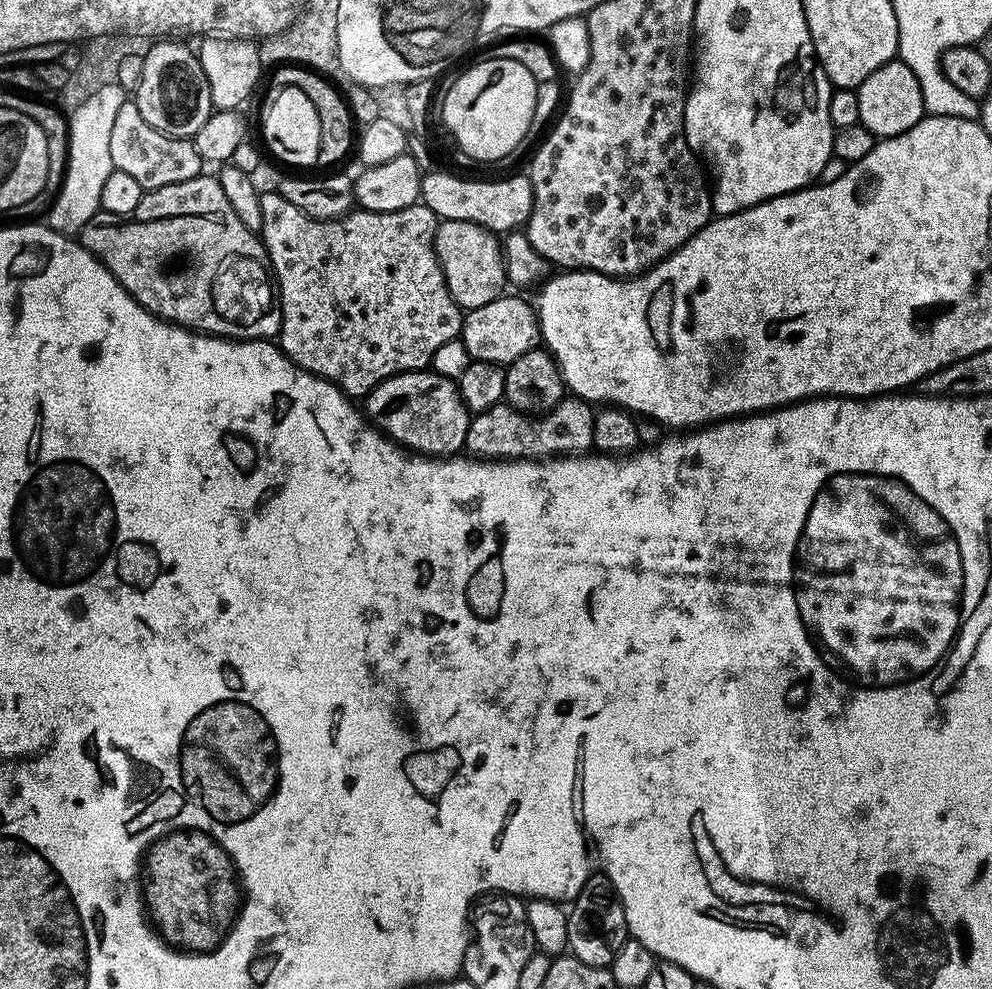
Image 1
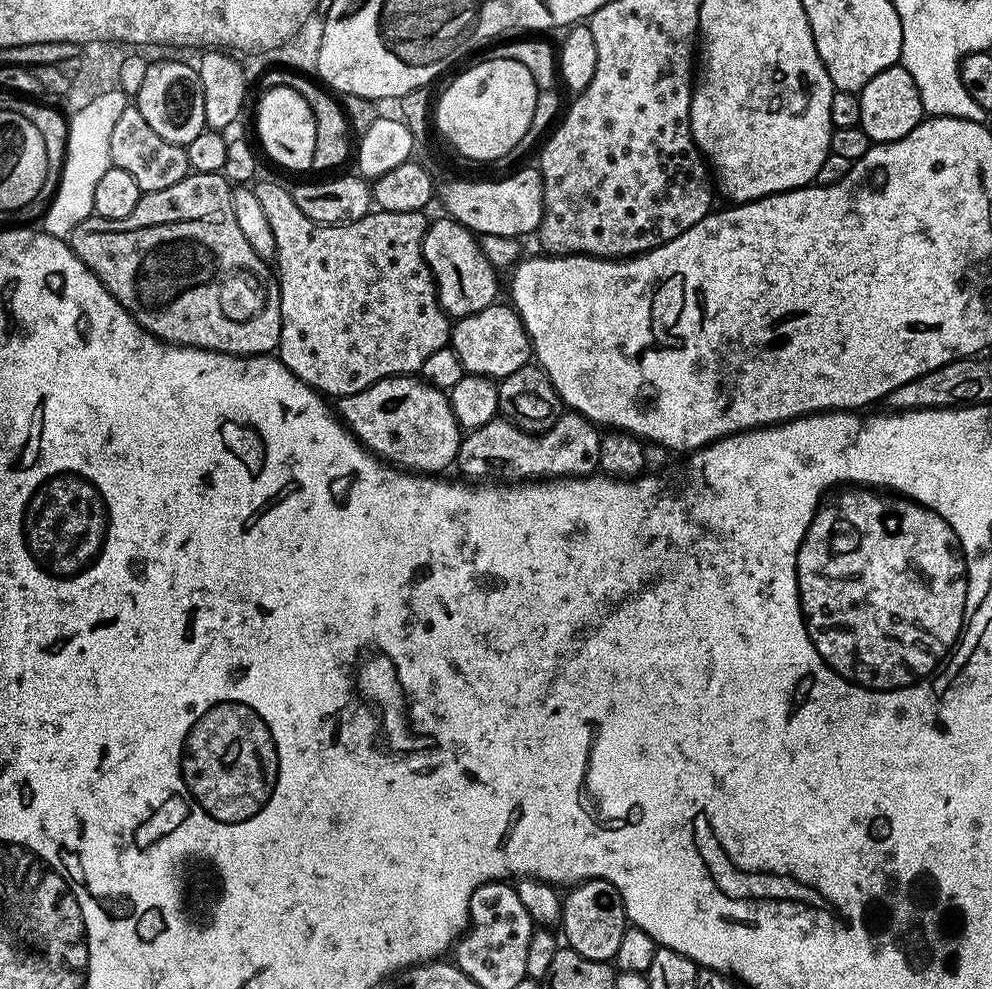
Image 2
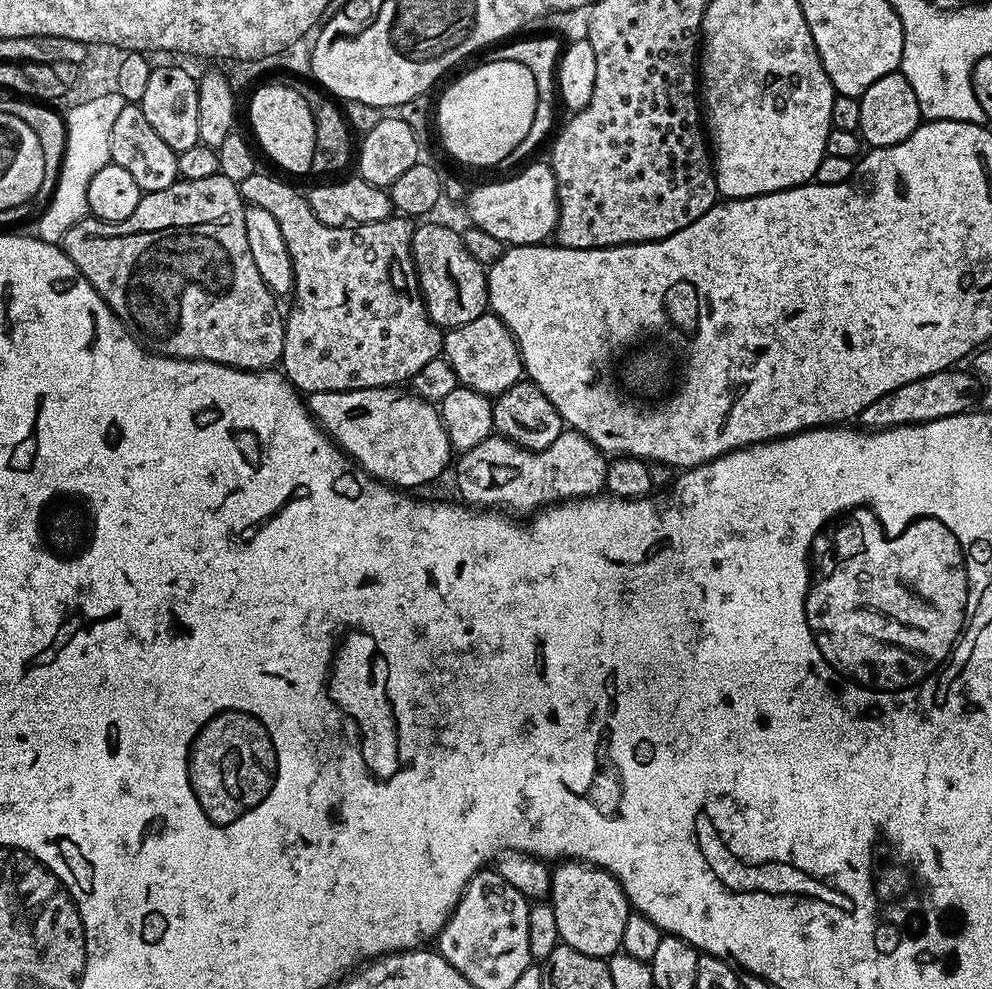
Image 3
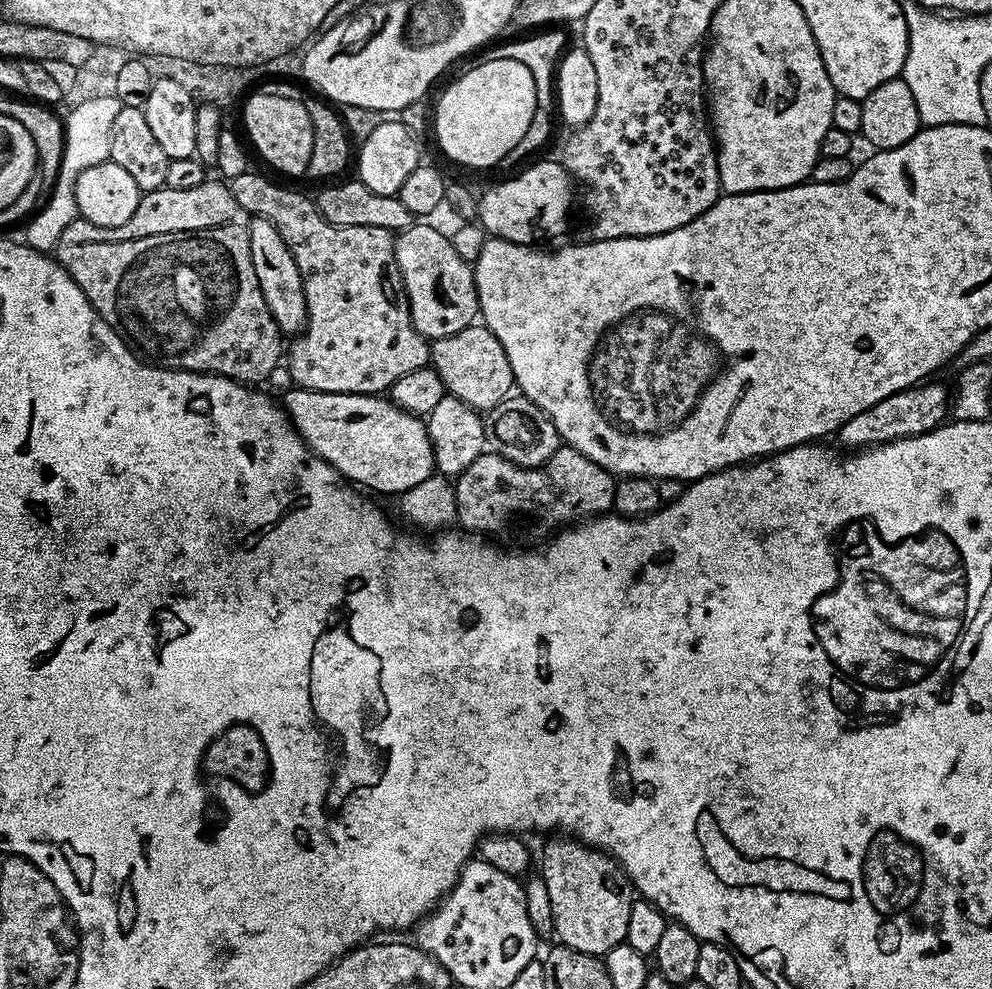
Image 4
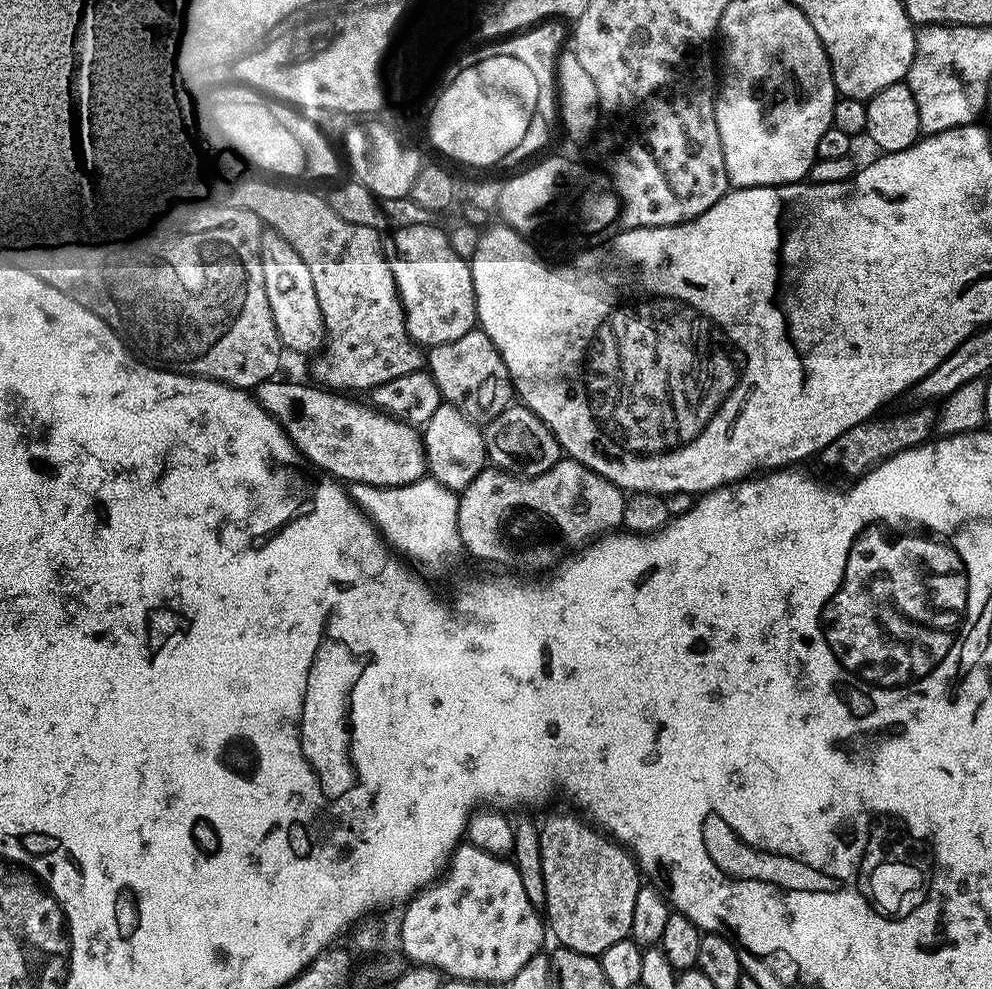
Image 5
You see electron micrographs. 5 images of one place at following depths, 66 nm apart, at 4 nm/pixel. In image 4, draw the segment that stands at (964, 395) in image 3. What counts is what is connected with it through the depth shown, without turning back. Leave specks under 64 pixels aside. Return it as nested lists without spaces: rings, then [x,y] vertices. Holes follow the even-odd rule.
[[[932,383],[913,384],[911,388],[890,394],[890,398],[882,398],[882,402],[870,406],[870,410],[854,414],[850,422],[840,427],[839,447],[844,450],[863,450],[877,444],[889,444],[902,438],[921,436],[940,427],[950,416],[950,392],[942,385]]]

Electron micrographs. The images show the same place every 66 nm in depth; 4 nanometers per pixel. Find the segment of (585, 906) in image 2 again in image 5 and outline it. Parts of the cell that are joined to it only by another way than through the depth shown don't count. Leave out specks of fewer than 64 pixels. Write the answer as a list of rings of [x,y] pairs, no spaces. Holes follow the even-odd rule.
[[[556,812],[539,825],[542,878],[546,882],[543,911],[559,947],[598,958],[614,942],[631,937],[634,902],[642,885],[642,873],[636,857],[620,841],[576,816]]]

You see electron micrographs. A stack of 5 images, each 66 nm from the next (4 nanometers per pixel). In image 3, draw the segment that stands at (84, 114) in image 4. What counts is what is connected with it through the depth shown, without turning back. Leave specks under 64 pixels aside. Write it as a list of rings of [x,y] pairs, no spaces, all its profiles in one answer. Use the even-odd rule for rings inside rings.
[[[117,92],[103,95],[102,98],[91,99],[82,106],[68,108],[66,112],[67,140],[65,142],[64,157],[60,164],[59,179],[51,189],[52,201],[44,208],[34,228],[35,235],[51,244],[60,244],[66,230],[74,226],[79,220],[89,215],[86,190],[90,178],[102,170],[102,166],[110,163],[110,134],[114,130],[114,122],[118,119],[124,105],[122,94]]]

